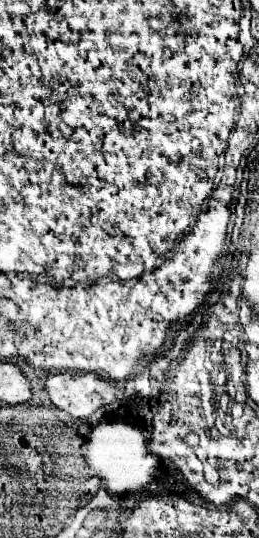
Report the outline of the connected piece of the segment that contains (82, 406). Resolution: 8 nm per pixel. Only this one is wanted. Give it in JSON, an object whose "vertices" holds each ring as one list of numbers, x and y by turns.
{"vertices":[[55,373,47,377,47,393,53,405,75,419,95,413,95,375,97,373]]}

